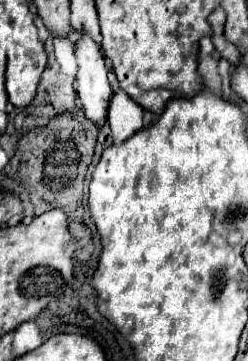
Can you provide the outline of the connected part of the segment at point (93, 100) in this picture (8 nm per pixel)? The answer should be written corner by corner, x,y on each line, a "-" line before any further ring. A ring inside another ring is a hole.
87,34
79,36
75,54
79,62
77,84
79,84
79,98
83,104
83,112
93,124
101,128
107,122
109,98
113,98
113,90
107,80
105,58

